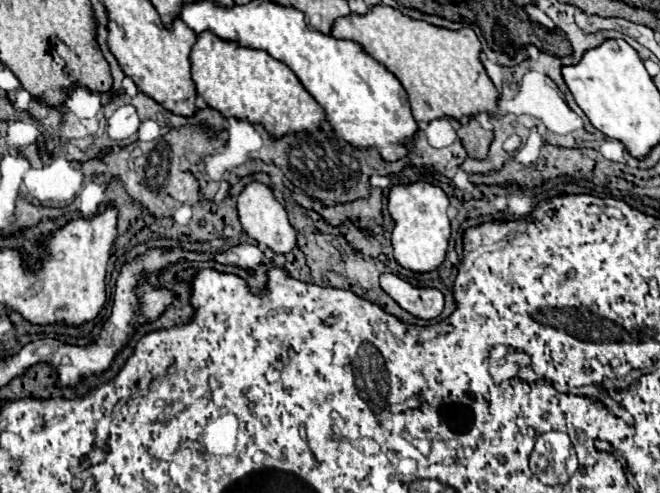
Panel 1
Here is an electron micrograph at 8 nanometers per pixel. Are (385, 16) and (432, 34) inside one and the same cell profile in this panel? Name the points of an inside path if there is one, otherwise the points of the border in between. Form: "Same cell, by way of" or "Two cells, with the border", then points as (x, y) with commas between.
Same cell, by way of (409, 25)

